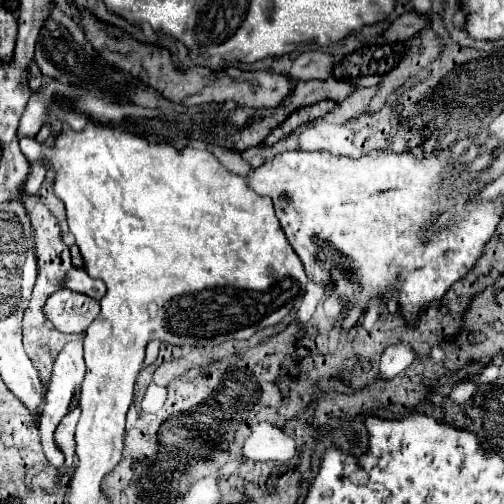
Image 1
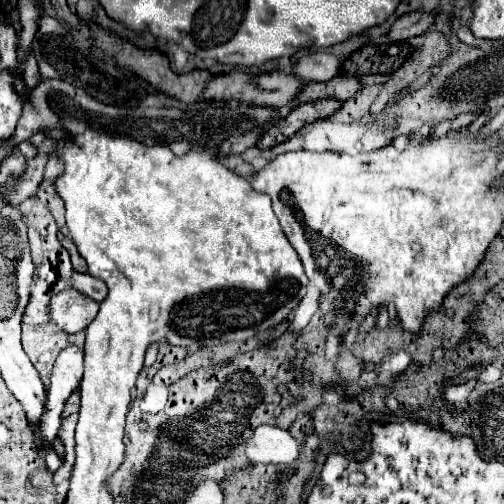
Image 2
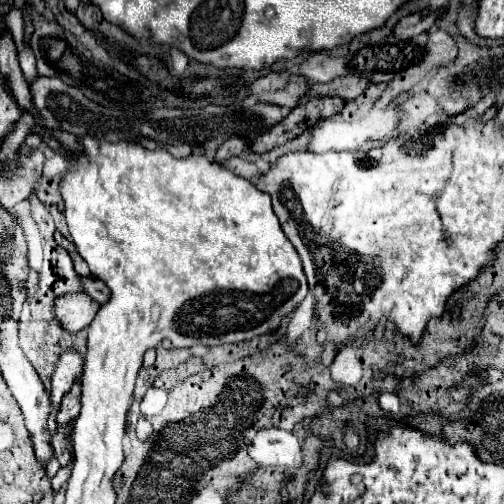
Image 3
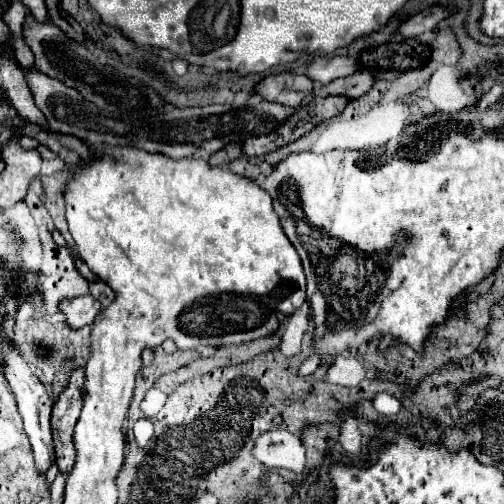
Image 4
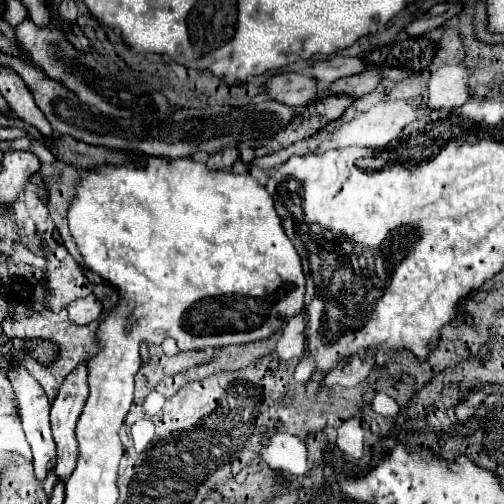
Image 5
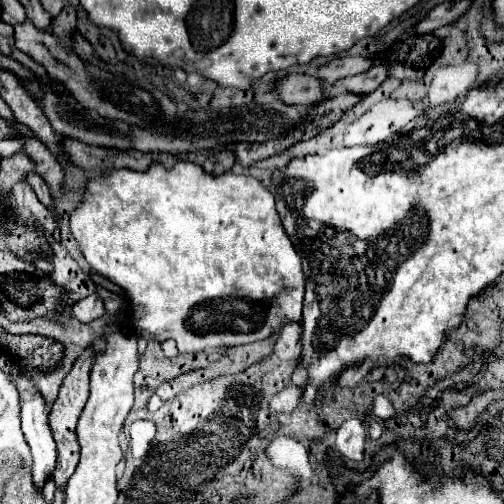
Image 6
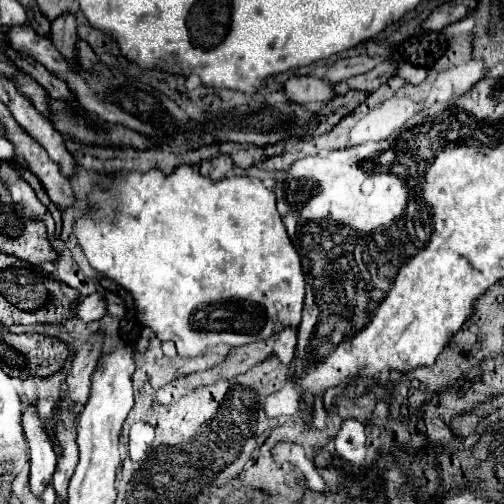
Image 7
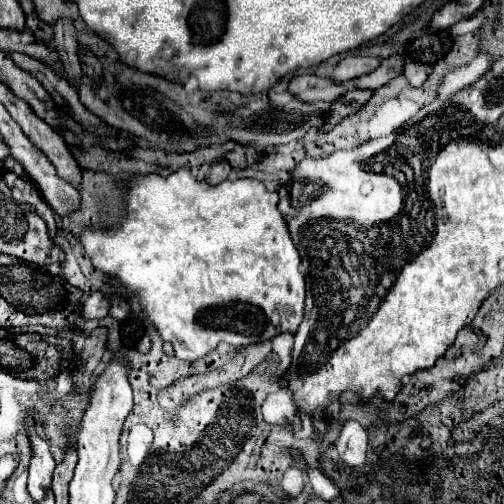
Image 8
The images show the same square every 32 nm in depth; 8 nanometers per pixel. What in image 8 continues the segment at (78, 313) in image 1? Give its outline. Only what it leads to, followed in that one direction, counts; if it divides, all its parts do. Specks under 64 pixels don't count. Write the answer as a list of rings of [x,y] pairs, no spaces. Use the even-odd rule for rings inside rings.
[[[94,292],[94,294],[90,294],[88,298],[86,298],[86,302],[80,306],[80,314],[82,314],[82,318],[86,318],[86,320],[100,320],[100,318],[104,318],[106,314],[108,314],[108,308],[110,308],[110,304],[108,304],[108,298],[106,296],[102,296],[100,292]]]

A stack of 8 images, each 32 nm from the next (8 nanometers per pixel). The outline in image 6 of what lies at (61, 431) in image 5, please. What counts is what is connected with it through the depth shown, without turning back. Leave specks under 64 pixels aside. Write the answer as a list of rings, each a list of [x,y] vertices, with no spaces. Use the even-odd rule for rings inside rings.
[[[84,350],[82,356],[78,358],[78,362],[74,364],[72,372],[64,378],[64,384],[60,386],[60,394],[50,410],[50,428],[52,428],[54,440],[58,444],[58,464],[54,470],[54,480],[56,480],[56,486],[62,490],[64,490],[64,484],[68,482],[68,478],[72,476],[72,472],[78,464],[78,456],[80,456],[80,448],[78,448],[78,440],[76,440],[76,422],[88,400],[88,378],[90,378],[92,362],[94,362],[94,354],[90,350]]]

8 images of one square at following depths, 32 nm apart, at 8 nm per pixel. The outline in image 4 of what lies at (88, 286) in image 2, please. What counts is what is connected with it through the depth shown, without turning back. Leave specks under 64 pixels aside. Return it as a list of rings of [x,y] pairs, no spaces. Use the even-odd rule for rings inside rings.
[[[88,282],[88,286],[90,286],[90,294],[102,304],[102,306],[108,306],[110,302],[112,302],[112,290],[108,288],[108,284],[104,284],[104,282]]]

